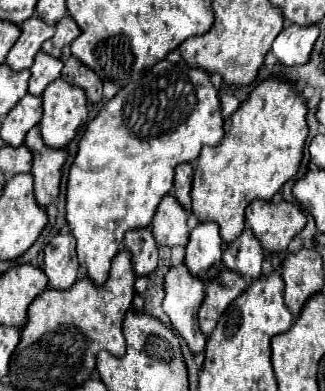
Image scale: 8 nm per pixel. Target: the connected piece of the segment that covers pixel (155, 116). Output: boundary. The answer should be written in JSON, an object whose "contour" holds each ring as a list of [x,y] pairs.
{"contour":[[[168,59],[156,63],[152,69],[148,69],[148,75],[144,75],[140,81],[134,81],[134,83],[128,83],[126,87],[122,87],[104,107],[102,111],[98,113],[96,119],[92,119],[86,127],[86,133],[84,137],[80,139],[80,145],[78,145],[78,155],[70,167],[70,177],[68,177],[68,199],[66,199],[66,219],[68,219],[68,225],[70,225],[70,231],[74,233],[58,233],[50,239],[50,243],[46,245],[44,249],[44,273],[50,281],[50,287],[54,289],[68,289],[74,285],[74,281],[78,279],[78,269],[80,265],[86,269],[88,277],[92,277],[92,281],[96,285],[104,285],[104,281],[108,279],[108,273],[110,273],[110,263],[114,259],[114,255],[118,253],[118,247],[122,243],[122,237],[126,231],[130,229],[140,229],[140,227],[148,227],[152,223],[152,217],[156,213],[156,207],[160,203],[160,199],[172,189],[172,183],[174,183],[174,169],[176,165],[180,163],[190,163],[194,159],[198,159],[200,155],[200,149],[204,145],[218,145],[220,139],[224,137],[224,119],[222,119],[222,111],[220,111],[220,99],[218,99],[218,89],[212,85],[210,81],[210,75],[204,71],[204,69],[194,69],[194,67],[188,67],[188,63],[180,61],[180,63],[170,63]]]}

